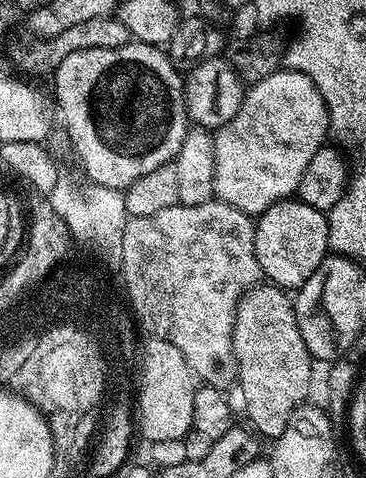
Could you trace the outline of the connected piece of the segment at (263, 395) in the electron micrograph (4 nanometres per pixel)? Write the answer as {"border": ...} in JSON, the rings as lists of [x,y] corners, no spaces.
{"border":[[[259,283],[245,293],[236,307],[232,347],[236,385],[242,388],[249,428],[262,439],[280,436],[295,411],[309,398],[306,396],[310,393],[312,366],[312,358],[300,335],[287,290],[269,283]]]}

